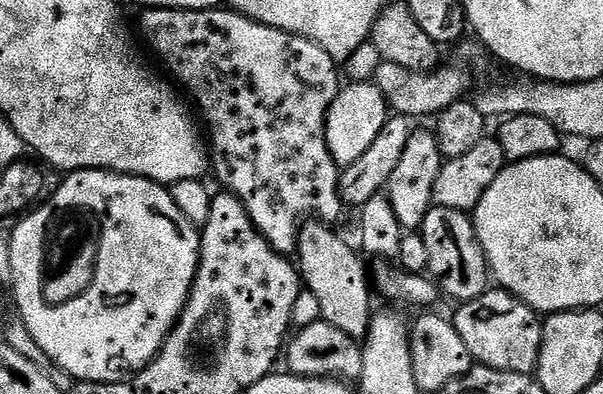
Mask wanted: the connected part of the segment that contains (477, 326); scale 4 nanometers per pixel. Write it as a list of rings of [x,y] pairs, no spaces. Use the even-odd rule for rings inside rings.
[[[489,289],[474,301],[459,304],[455,309],[454,322],[458,333],[479,366],[522,375],[535,372],[544,328],[541,316],[521,299],[503,289]]]

